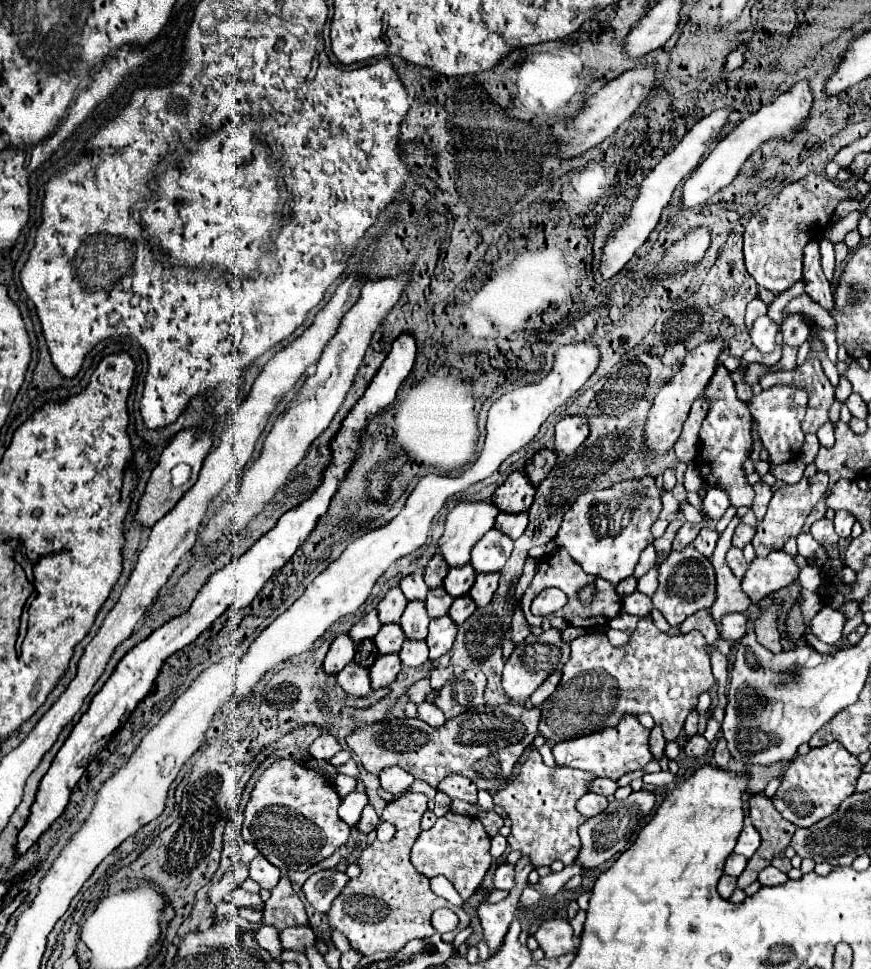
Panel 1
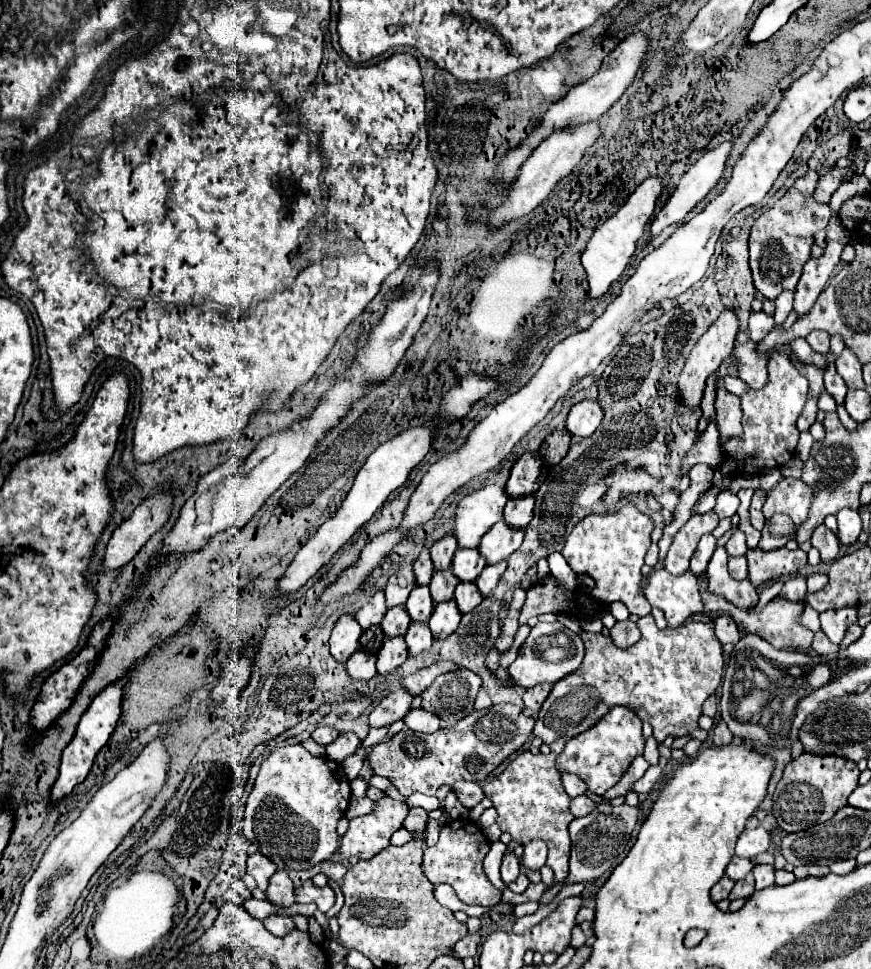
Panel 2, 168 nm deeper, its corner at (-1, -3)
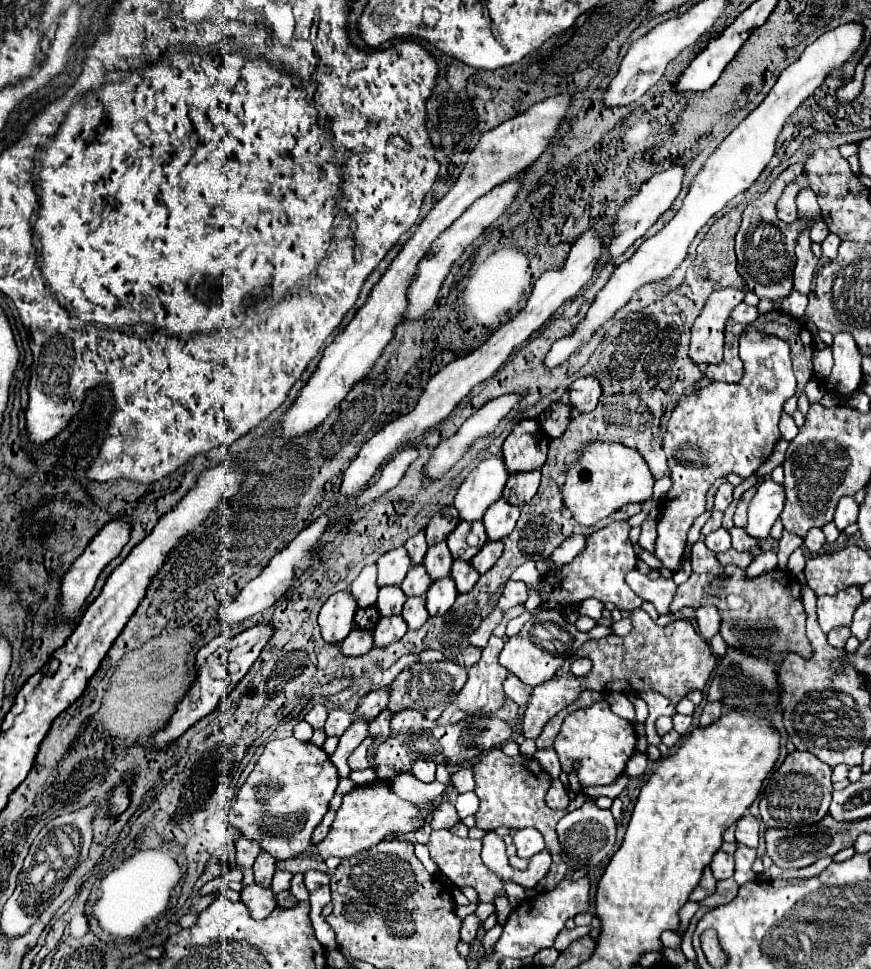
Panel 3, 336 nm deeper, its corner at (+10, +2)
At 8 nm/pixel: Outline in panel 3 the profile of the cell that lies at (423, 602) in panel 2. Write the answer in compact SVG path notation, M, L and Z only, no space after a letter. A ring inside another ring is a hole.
M417 564L417 566L411 566L411 570L407 572L401 588L407 596L425 596L425 592L429 590L431 586L431 578L425 570L423 564Z

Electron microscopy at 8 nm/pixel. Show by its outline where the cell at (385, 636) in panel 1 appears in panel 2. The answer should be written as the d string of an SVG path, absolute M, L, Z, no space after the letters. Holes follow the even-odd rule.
M392 607L386 611L380 627L386 637L404 635L404 631L408 631L408 627L410 627L410 617L404 607Z

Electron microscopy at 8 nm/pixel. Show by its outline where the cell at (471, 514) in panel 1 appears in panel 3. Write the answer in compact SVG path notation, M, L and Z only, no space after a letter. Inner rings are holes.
M487 456L481 460L457 490L453 506L457 506L459 518L469 522L481 520L485 510L501 498L507 478L509 470L503 456Z

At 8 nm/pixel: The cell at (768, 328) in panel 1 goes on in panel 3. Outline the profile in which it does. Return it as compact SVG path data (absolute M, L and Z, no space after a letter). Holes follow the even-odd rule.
M741 302L739 306L735 306L735 310L731 312L731 320L737 322L737 324L743 324L743 326L753 324L757 316L759 316L757 308L755 308L755 306L749 306L749 304L745 304L745 302Z

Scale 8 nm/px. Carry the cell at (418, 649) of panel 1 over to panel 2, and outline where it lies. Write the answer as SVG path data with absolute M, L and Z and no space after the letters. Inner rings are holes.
M412 623L404 639L410 655L420 655L432 647L432 633L428 629L428 623Z

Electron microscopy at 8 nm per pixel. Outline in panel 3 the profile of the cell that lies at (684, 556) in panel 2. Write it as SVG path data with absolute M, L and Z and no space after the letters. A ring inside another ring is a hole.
M755 326L743 328L739 336L739 358L745 364L745 374L739 382L727 384L727 382L711 382L709 386L701 388L699 392L687 392L683 398L679 398L677 406L671 412L671 418L667 422L667 432L663 436L663 450L667 454L669 462L669 478L671 488L661 504L661 518L657 520L657 542L655 542L655 556L663 562L665 568L677 570L677 564L683 556L685 538L693 524L693 520L705 512L705 494L707 488L721 476L735 472L741 478L749 478L755 474L755 470L769 458L773 452L773 446L781 438L779 434L779 418L783 412L783 404L795 394L795 376L791 368L791 348L785 340L771 336L763 330L757 330Z

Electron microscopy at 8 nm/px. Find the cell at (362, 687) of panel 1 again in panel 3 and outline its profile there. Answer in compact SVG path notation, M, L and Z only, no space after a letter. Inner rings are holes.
M353 628L349 636L343 640L341 650L345 656L363 656L373 648L373 632Z

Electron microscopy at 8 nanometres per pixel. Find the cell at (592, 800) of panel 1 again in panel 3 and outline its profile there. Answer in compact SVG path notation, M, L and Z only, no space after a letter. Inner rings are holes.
M559 778L553 780L551 788L547 790L547 794L545 794L545 802L547 802L547 806L553 808L553 810L565 810L565 808L569 806L567 790L565 790L565 786L563 786L563 782L561 782Z

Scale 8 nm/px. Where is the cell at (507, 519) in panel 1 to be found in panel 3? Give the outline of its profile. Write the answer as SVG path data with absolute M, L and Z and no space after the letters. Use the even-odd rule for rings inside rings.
M539 470L511 474L509 480L507 480L507 486L503 490L503 498L509 500L509 504L523 506L537 494L539 482L541 482L541 472Z

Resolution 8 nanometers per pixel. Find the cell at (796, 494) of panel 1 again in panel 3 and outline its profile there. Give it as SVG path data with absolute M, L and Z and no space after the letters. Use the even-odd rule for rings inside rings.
M771 478L763 480L749 502L749 522L745 530L757 540L767 538L773 522L779 518L783 510L783 504L785 504L783 486L773 482Z

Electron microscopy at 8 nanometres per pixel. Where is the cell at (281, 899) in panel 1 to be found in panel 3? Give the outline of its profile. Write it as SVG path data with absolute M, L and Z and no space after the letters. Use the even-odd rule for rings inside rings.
M261 852L253 864L253 872L255 872L255 882L261 886L271 886L271 878L275 872L275 860L271 854Z

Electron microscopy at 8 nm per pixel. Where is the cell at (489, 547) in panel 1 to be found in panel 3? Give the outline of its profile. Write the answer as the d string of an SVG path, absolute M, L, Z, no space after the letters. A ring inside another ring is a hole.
M499 498L497 502L493 502L493 506L489 506L489 510L483 516L489 540L501 540L509 536L515 528L517 518L519 518L517 506L509 504L505 498Z

